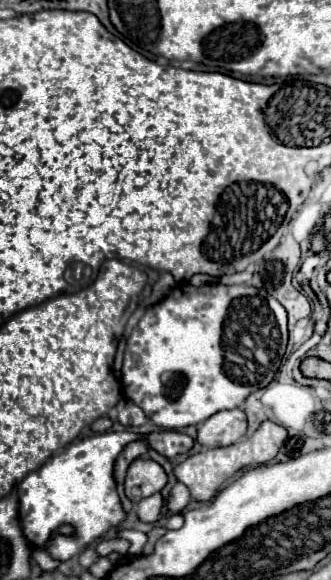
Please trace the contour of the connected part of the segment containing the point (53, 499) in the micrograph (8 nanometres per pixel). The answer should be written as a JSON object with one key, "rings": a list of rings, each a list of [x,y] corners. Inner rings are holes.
{"rings":[[[102,432],[82,440],[76,440],[50,456],[44,466],[30,472],[18,484],[18,500],[20,500],[20,524],[28,542],[36,548],[48,550],[54,560],[70,560],[80,554],[90,542],[102,538],[106,532],[116,528],[126,512],[116,494],[116,482],[112,478],[114,462],[120,450],[132,442],[142,438],[134,432]],[[62,524],[70,524],[74,528],[72,536],[58,534],[56,530]]]}

